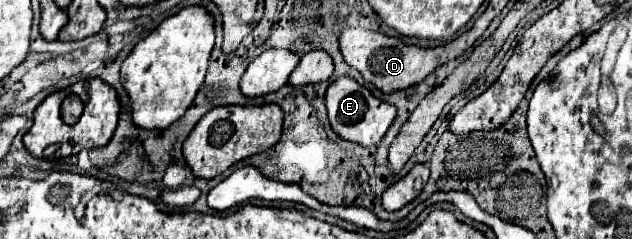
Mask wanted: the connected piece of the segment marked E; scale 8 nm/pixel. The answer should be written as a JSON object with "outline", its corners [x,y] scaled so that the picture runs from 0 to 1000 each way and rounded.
{"outline":[[[536,322],[517,364],[514,439],[517,439],[517,464],[521,464],[524,540],[540,582],[555,590],[555,598],[568,598],[574,615],[600,607],[600,590],[609,573],[612,540],[619,531],[619,515],[625,498],[625,448],[619,431],[597,414],[581,364],[568,356],[555,322]]]}

